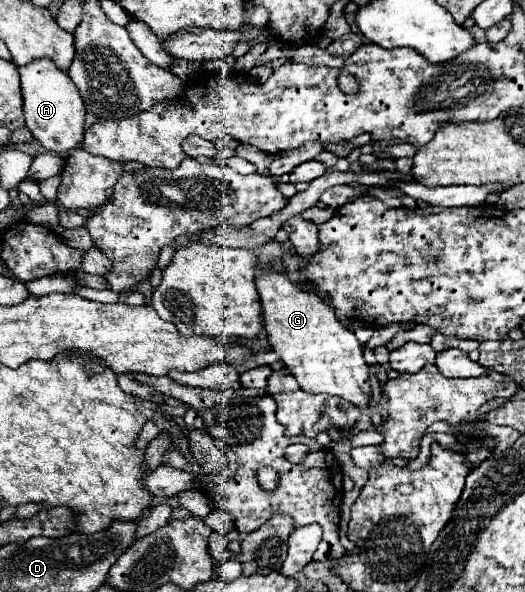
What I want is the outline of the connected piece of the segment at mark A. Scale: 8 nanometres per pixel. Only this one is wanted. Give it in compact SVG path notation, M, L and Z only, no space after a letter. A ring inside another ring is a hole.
M38 59L30 65L18 69L22 77L22 97L24 97L24 117L26 125L36 137L36 141L56 155L68 155L76 149L84 139L84 121L86 121L86 105L82 95L78 93L72 79L56 69L52 61Z

